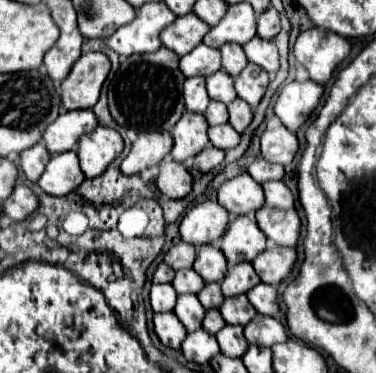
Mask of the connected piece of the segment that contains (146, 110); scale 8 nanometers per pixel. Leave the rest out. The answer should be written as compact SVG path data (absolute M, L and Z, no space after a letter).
M162 46L152 54L134 54L128 56L108 88L110 114L122 128L132 128L136 132L150 130L172 130L184 114L182 102L182 82L186 76L178 70L178 56Z

